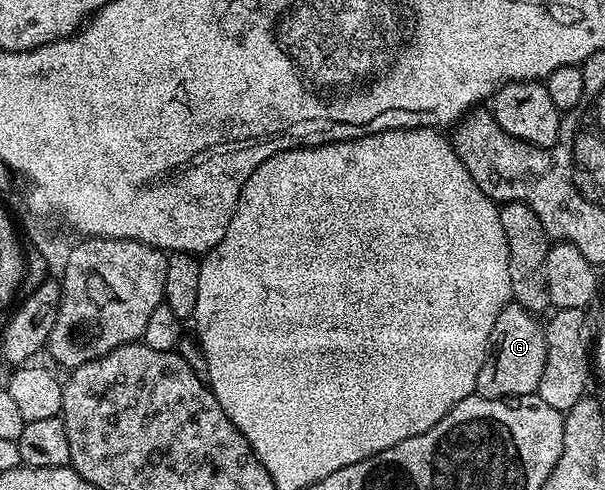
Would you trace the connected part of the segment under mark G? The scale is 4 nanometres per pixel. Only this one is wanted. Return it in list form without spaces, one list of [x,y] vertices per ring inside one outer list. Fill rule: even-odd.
[[[511,303],[504,306],[494,328],[492,348],[478,376],[477,392],[483,397],[499,399],[517,399],[537,394],[547,355],[543,322],[520,305]]]

